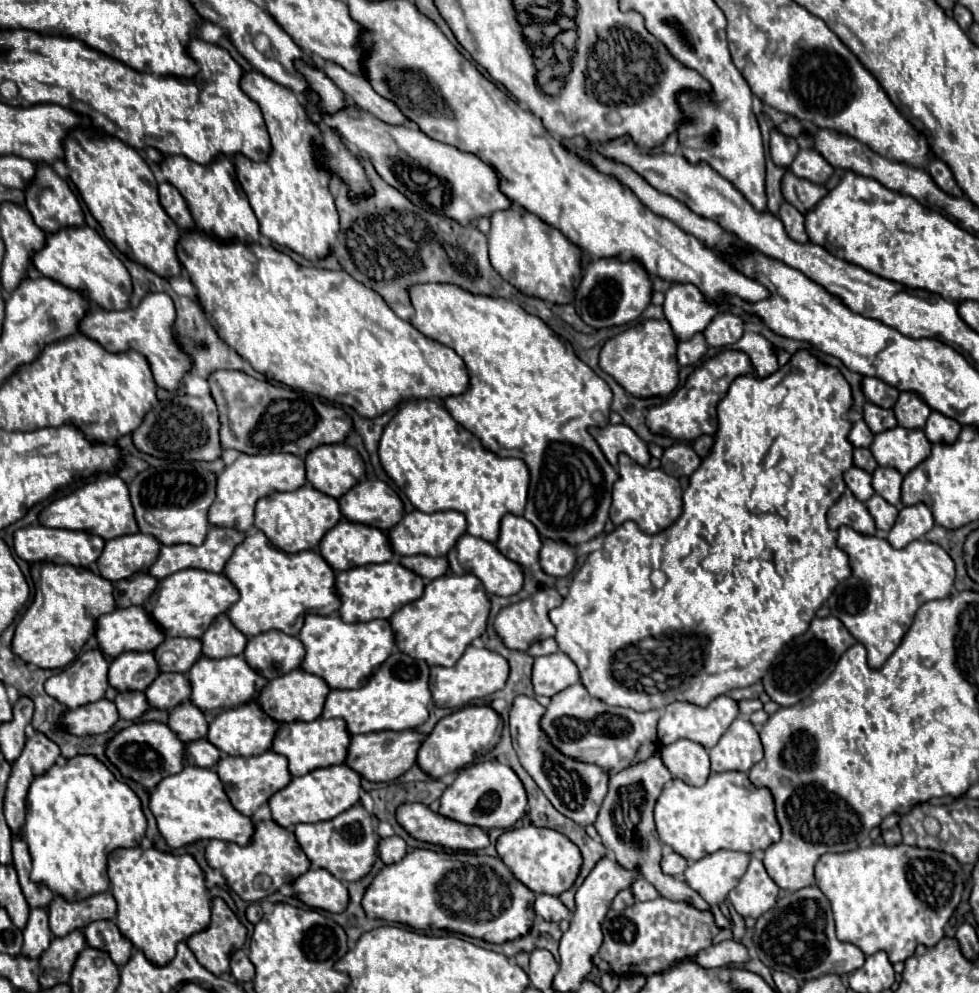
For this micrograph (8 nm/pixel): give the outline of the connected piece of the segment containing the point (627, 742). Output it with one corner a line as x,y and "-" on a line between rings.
582,683
570,685
564,691
556,693
542,715
542,731
546,731
554,749
562,751
562,755
570,755
570,759
578,759
582,763
594,763
606,771
606,775
616,775
618,771
636,765
640,759
646,759
648,749
650,757
658,755
658,735
656,725
660,719
660,711
636,713
624,707
610,707
600,699
588,695

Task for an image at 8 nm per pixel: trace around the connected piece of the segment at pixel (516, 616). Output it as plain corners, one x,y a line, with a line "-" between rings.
540,589
538,593
500,609
500,613
494,619
494,631
502,639
502,643
506,643
506,647
516,649
516,651
526,651
532,643
542,641
546,637
554,637
556,627
552,625
548,613
560,603
562,603
562,595
556,589

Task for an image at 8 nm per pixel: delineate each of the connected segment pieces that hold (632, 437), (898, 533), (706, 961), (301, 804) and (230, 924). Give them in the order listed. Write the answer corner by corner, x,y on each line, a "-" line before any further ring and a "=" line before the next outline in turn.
606,425
604,429
590,429
592,437
598,441
600,449
604,451
606,459
616,467
618,465
618,455
626,453
640,465
650,463
650,453
648,445
628,427
628,425
=
924,503
902,507
894,527
888,533
888,543
894,549
902,549
910,541
916,541
922,535
926,535
932,529
932,525
934,525
934,517
=
722,941
722,943
710,945
708,949
698,951
694,957
694,963
706,969
716,969
716,967
724,967
730,963
746,963
748,959
750,957
744,945
736,941
=
330,765
322,769
314,769
302,777
294,777
284,789
276,791
268,799
268,807
272,813
272,819
286,827
292,829
298,823
318,823
326,819
334,819
342,811
350,809
352,805
358,803
358,793
360,793
360,775
352,771
348,765
=
222,899
212,901
212,921
206,931
186,939
186,945
216,977
230,973
230,955
242,949
246,941
246,927
236,919

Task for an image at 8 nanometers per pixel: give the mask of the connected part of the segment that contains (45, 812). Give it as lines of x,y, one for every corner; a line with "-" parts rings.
78,755
68,759
64,767
54,765
42,777
36,777
30,785
26,799
26,825
24,841
32,857
32,879
44,883
54,895
66,895
70,901
88,899
110,889
106,863
110,851
118,847
138,847
146,835
146,817
136,793
122,781
118,781
106,765
94,755

